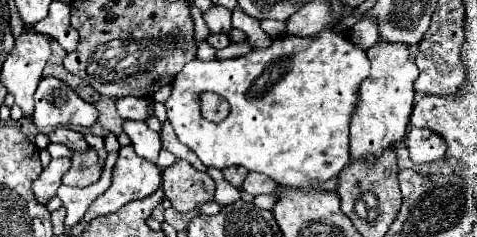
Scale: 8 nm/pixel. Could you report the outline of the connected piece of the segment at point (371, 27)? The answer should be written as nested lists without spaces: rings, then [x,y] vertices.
[[[369,16],[361,18],[361,22],[357,22],[351,32],[349,32],[351,40],[359,42],[361,48],[367,50],[367,46],[373,46],[377,40],[379,40],[379,30],[377,30],[377,22]]]

